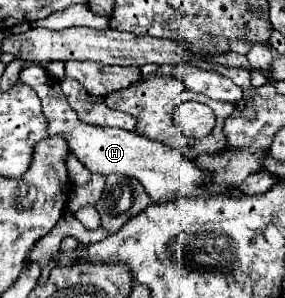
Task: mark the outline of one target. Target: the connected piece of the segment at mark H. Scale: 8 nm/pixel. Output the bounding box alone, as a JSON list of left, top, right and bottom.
[21,66,203,202]

